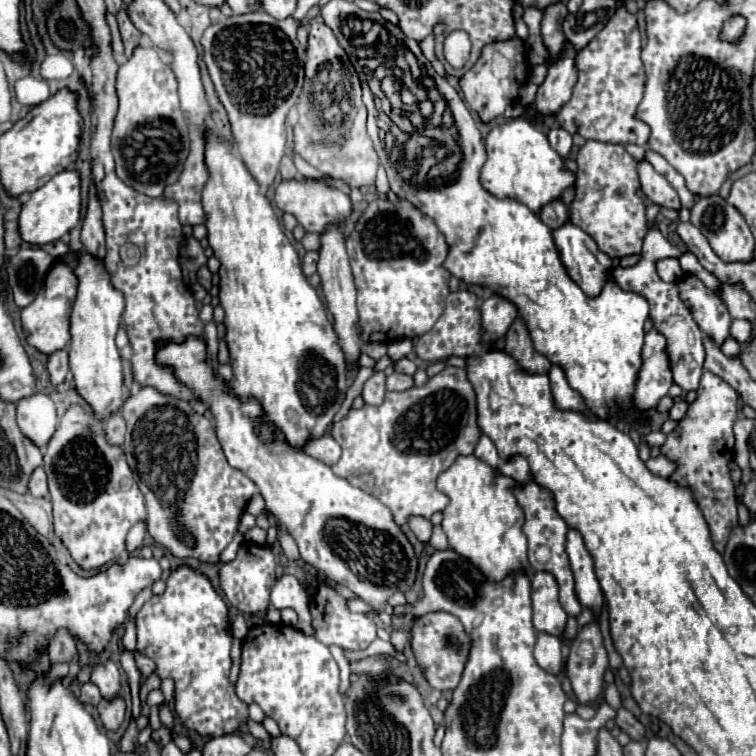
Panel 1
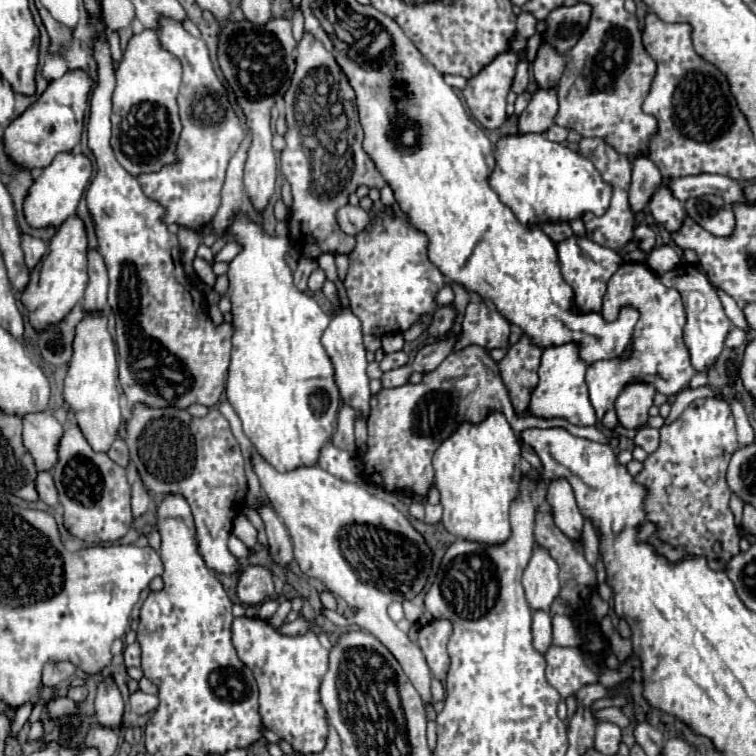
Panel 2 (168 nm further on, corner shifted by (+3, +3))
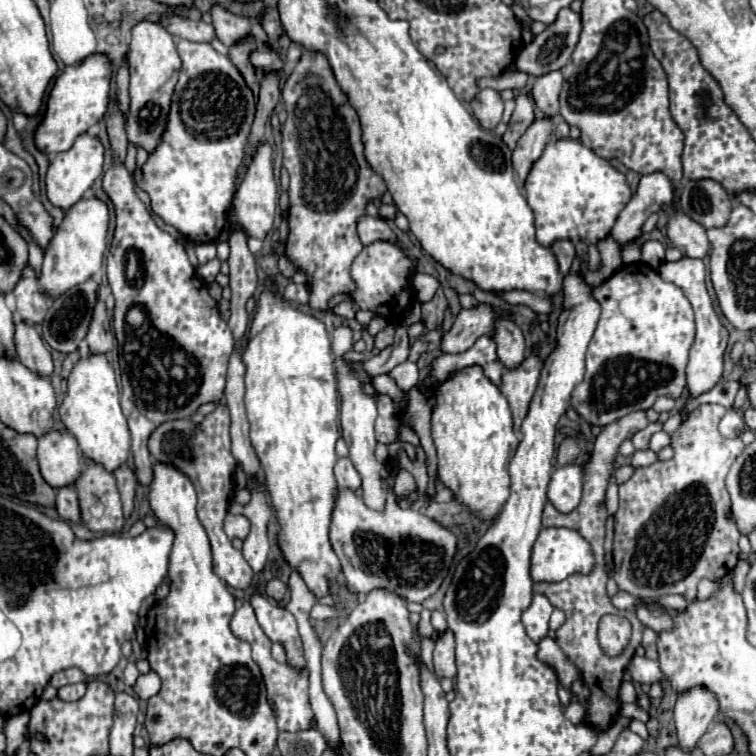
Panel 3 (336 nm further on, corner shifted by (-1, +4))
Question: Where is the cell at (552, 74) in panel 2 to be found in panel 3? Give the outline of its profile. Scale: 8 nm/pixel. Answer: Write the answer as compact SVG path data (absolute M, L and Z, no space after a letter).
M560 71L544 73L544 77L536 77L532 81L532 99L544 115L550 115L550 117L558 115L560 89L562 89L562 73Z

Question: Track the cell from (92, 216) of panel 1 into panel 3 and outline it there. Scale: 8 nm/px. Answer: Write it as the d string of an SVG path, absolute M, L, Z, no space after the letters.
M98 297L98 303L96 303L94 313L92 313L86 341L90 345L90 353L108 353L112 349L112 343L114 343L110 315L106 311L106 305L100 301L100 297Z

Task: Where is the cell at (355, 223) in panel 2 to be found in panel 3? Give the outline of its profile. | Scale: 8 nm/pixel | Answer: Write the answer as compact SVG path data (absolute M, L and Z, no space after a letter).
M362 215L358 221L358 235L362 245L370 245L376 239L386 239L386 241L396 241L396 235L392 233L392 229L388 227L388 223L384 219L378 217L370 217L370 215Z

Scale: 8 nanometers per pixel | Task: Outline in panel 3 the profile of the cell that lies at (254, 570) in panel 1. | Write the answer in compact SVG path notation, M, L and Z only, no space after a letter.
M270 579L268 583L266 583L266 595L270 597L270 599L274 599L274 601L282 601L282 597L284 597L284 593L286 593L286 585L280 581L280 579Z

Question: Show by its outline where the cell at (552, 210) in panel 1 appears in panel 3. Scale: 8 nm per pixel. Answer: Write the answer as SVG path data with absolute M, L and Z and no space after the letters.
M562 239L562 241L554 241L552 243L552 251L558 259L558 265L560 265L560 271L566 275L570 265L572 265L572 259L576 255L576 249L574 249L574 243L568 241L568 239Z

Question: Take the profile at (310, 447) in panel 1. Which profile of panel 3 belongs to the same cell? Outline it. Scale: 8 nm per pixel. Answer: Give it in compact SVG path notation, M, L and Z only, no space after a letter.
M340 457L336 461L334 475L336 475L336 481L340 487L360 489L360 473L356 473L356 467L352 465L352 461L348 461L348 457Z

